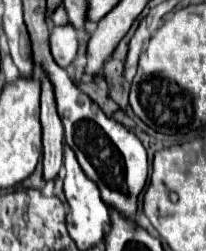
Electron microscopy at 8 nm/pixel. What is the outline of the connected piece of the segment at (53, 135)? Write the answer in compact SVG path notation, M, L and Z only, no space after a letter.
M40 76L42 82L42 142L44 142L44 178L54 180L62 168L62 140L64 128L58 120L54 108L54 90L50 90L50 80Z

